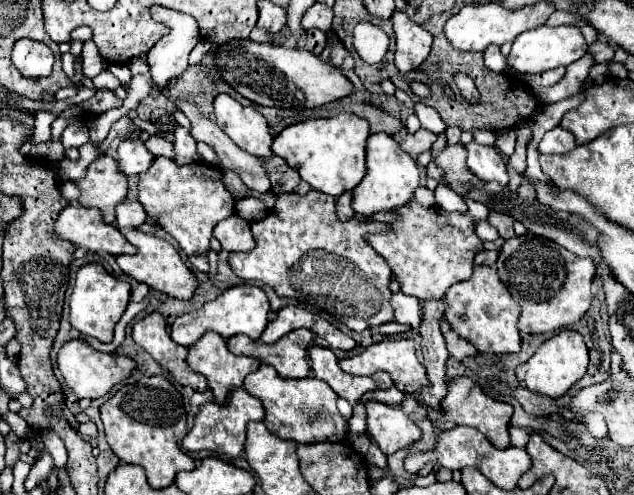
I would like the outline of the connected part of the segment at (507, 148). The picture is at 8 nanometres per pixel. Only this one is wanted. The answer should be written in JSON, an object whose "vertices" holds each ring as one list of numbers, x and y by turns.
{"vertices":[[507,128,507,130,501,130,497,134,497,140,495,140,495,146,503,152,503,154,511,154,515,150,515,130,513,128]]}

